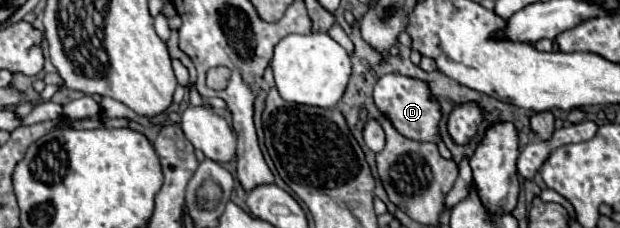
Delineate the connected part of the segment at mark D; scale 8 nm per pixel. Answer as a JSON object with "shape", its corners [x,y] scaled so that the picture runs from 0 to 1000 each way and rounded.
{"shape":[[[640,320],[621,329],[621,338],[615,338],[615,346],[608,355],[602,434],[605,434],[605,461],[615,478],[615,496],[631,522],[631,539],[637,548],[637,566],[640,566],[647,592],[653,592],[653,601],[660,601],[660,610],[669,610],[669,618],[702,618],[702,627],[708,636],[711,680],[715,680],[718,697],[727,697],[724,654],[718,654],[718,636],[715,636],[715,627],[708,618],[708,601],[705,601],[705,548],[708,548],[708,522],[711,522],[708,461],[695,434],[692,382],[689,382],[682,355],[660,346],[660,338],[640,329]]]}

